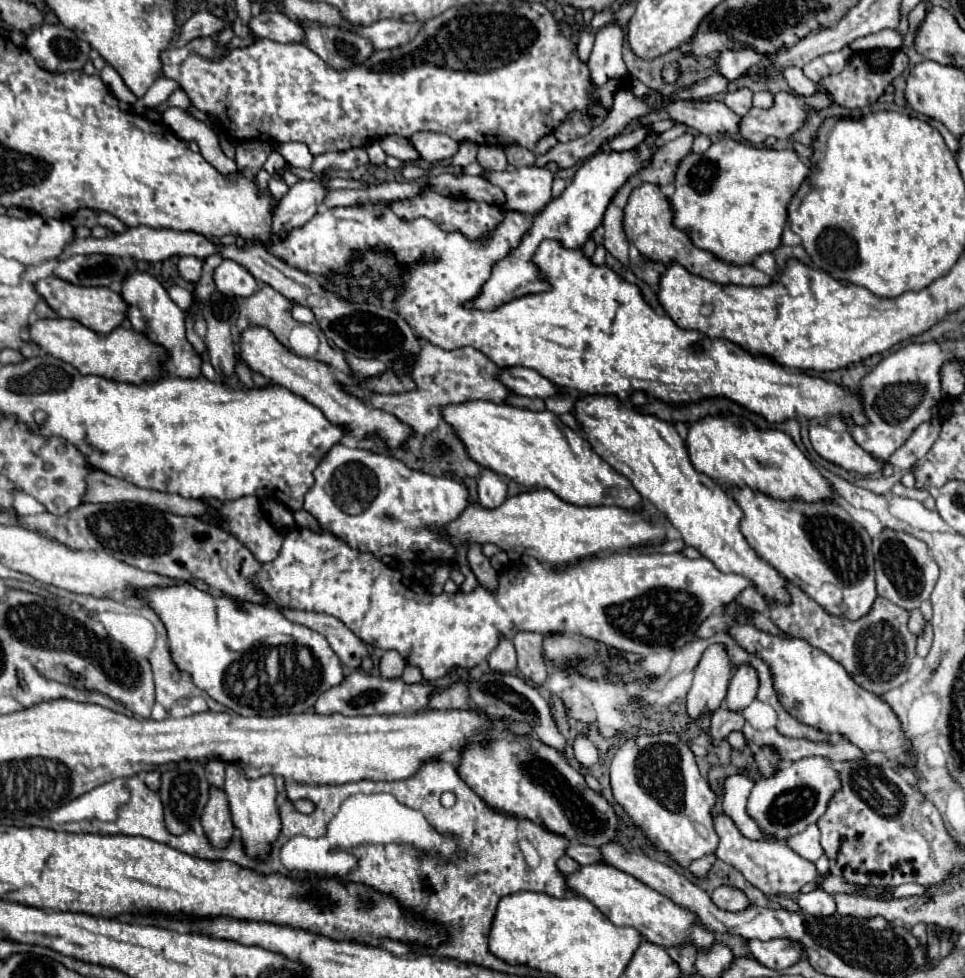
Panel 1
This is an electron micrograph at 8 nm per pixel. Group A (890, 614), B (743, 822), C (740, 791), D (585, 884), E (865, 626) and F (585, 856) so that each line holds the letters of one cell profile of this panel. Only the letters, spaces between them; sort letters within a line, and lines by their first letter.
A E
B C
D
F

